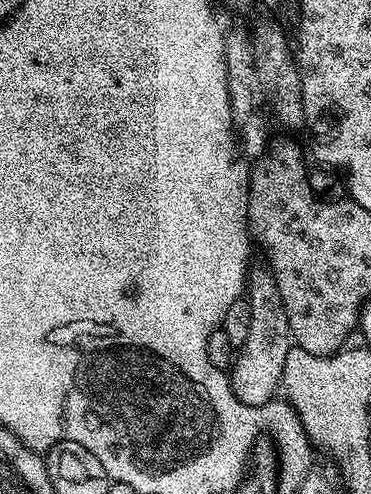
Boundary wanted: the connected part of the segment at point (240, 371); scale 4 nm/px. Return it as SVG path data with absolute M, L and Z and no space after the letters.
M253 267L248 274L246 299L250 306L250 331L246 333L246 342L235 353L230 369L232 389L236 397L246 406L262 406L277 395L282 378L282 366L286 366L286 354L294 347L290 322L286 318L286 306L282 306L282 294L278 294L276 280L267 267Z

